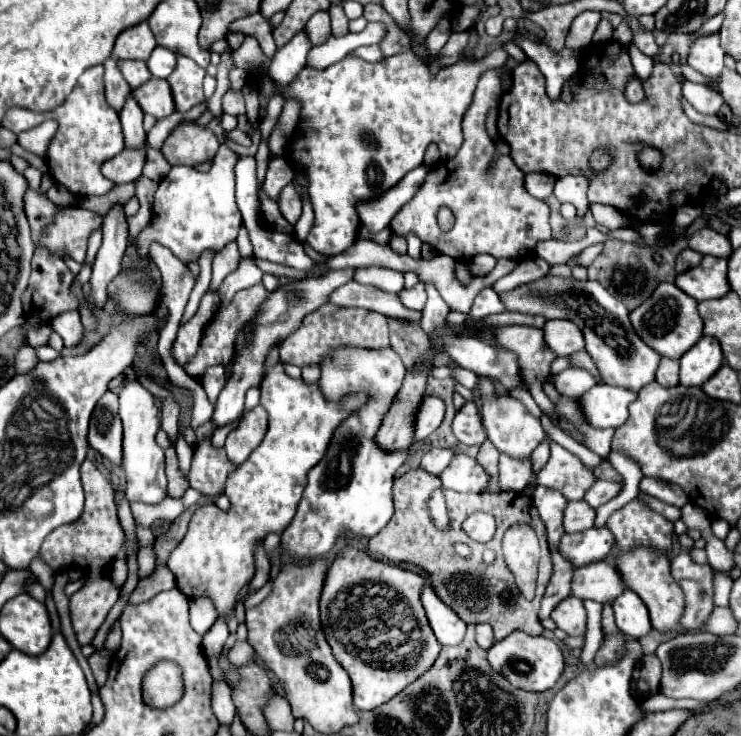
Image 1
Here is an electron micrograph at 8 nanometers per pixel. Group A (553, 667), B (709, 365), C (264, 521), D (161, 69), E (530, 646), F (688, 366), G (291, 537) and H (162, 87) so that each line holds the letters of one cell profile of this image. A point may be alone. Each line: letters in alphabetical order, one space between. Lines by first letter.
A E
B F
C
D
G
H

